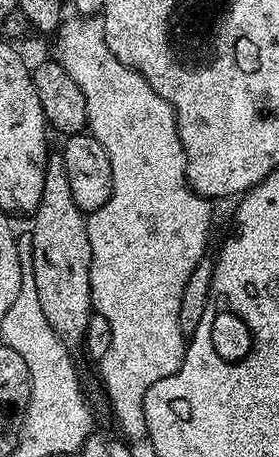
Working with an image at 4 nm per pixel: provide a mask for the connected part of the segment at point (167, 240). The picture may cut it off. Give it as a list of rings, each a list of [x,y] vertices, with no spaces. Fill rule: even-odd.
[[[95,18],[64,19],[54,33],[54,59],[81,86],[87,107],[87,128],[90,135],[105,146],[113,166],[113,186],[105,206],[87,216],[90,246],[90,298],[92,309],[109,323],[112,341],[105,358],[97,362],[107,400],[115,411],[115,420],[123,427],[128,441],[147,440],[143,402],[149,386],[169,378],[181,366],[185,337],[179,326],[181,290],[189,282],[189,274],[204,259],[207,231],[211,228],[211,204],[206,196],[198,196],[187,184],[185,154],[177,130],[175,111],[143,75],[113,58],[105,46],[103,26]]]

